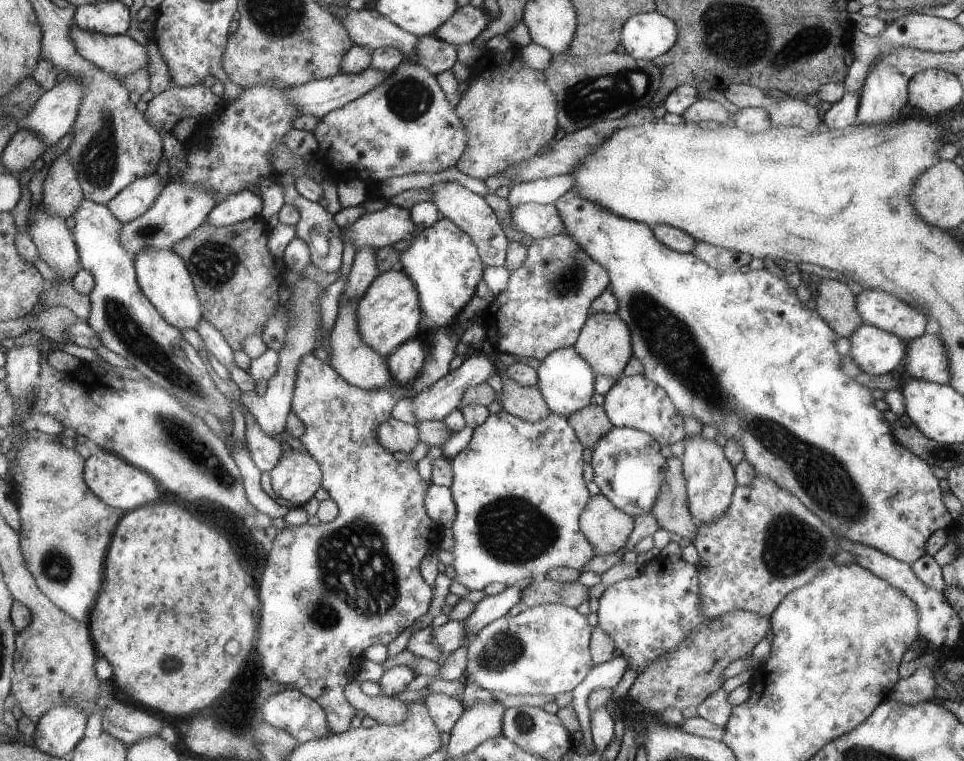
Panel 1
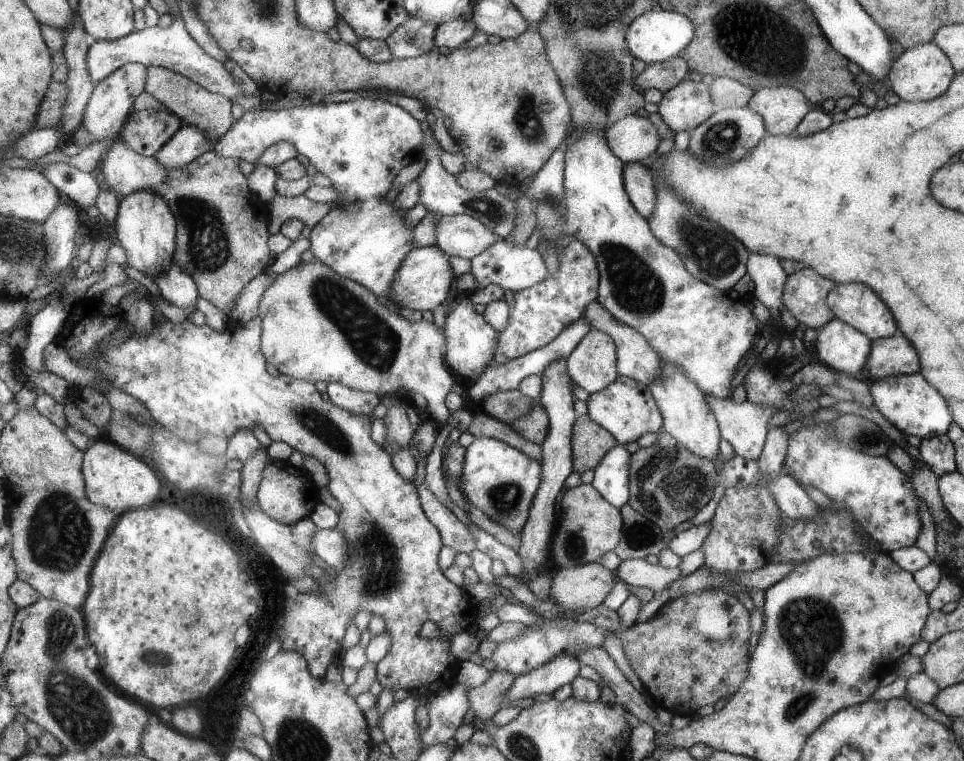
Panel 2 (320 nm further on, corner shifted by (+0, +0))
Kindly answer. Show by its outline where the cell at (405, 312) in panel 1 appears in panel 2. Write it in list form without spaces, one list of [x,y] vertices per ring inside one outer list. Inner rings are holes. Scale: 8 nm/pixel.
[[[437,245],[411,250],[398,274],[395,274],[395,283],[391,286],[388,298],[398,307],[433,312],[437,306],[450,298],[451,288],[456,279],[451,258],[447,255]]]

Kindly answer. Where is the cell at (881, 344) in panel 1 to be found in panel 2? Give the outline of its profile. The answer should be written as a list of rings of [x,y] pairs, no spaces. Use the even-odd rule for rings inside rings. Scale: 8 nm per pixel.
[[[838,319],[831,320],[816,333],[815,354],[823,366],[845,375],[865,368],[872,349],[871,338]]]

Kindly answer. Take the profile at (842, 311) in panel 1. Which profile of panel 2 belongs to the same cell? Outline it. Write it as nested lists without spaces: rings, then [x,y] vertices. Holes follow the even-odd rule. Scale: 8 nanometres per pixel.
[[[804,267],[787,275],[781,301],[798,323],[817,330],[834,319],[827,297],[836,285],[817,271]]]

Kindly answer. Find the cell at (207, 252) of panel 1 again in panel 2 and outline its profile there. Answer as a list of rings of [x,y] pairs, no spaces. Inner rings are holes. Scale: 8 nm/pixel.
[[[121,135],[114,139],[114,143],[102,156],[101,164],[102,184],[114,189],[121,198],[141,190],[149,190],[167,200],[178,220],[178,249],[174,254],[173,264],[181,266],[183,270],[187,270],[187,274],[193,276],[201,297],[218,310],[225,314],[231,312],[243,288],[268,271],[269,262],[274,258],[268,244],[271,239],[269,204],[251,192],[248,177],[242,172],[237,159],[223,158],[215,151],[208,151],[183,168],[167,170],[157,162],[157,158],[142,156],[129,148]]]

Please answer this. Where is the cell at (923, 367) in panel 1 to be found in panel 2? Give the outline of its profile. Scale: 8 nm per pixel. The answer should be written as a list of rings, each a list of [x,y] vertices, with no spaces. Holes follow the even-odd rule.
[[[899,332],[889,338],[874,340],[865,366],[869,376],[876,379],[915,374],[920,368],[917,352]]]

